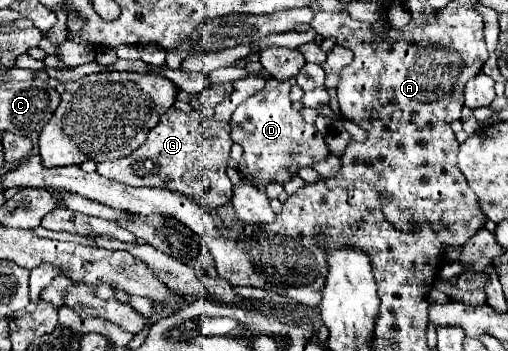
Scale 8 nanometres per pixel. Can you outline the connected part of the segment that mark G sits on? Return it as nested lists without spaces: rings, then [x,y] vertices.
[[[248,72],[244,80],[236,80],[234,94],[230,94],[216,108],[216,114],[212,116],[212,120],[206,120],[196,110],[182,112],[182,110],[170,108],[166,114],[162,114],[158,126],[150,130],[146,142],[138,150],[134,150],[134,154],[128,154],[126,158],[120,158],[114,162],[98,164],[98,172],[126,186],[166,188],[170,192],[196,198],[198,204],[208,204],[214,208],[230,202],[232,184],[226,176],[226,162],[230,158],[230,148],[232,148],[230,114],[232,114],[232,108],[236,108],[242,100],[256,94],[264,86],[264,82],[266,78],[262,72]]]

